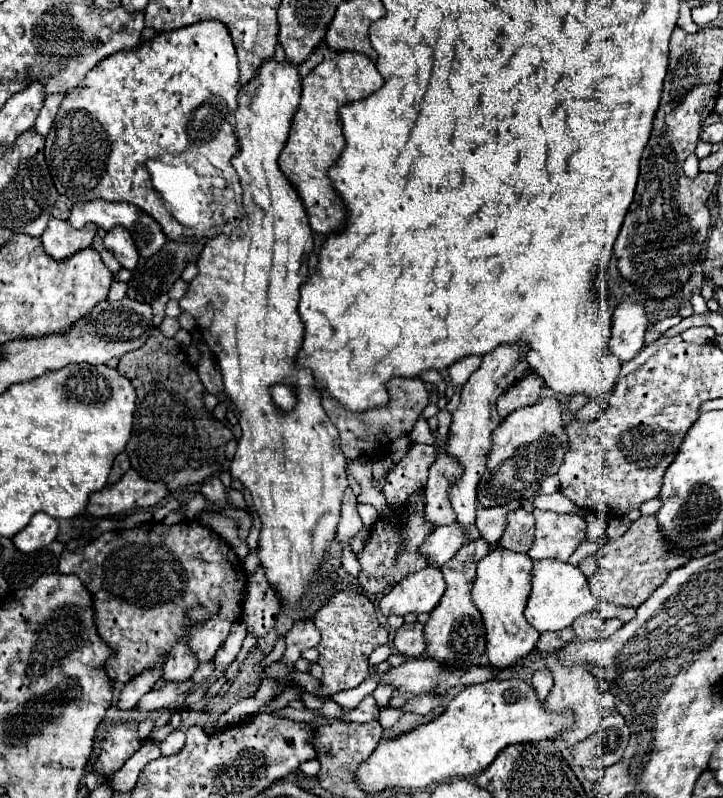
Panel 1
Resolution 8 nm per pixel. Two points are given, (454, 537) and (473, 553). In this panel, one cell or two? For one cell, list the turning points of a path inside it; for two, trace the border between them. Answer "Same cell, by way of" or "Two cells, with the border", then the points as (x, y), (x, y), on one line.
Two cells, with the border (440, 567), (449, 562), (462, 546), (481, 539)

